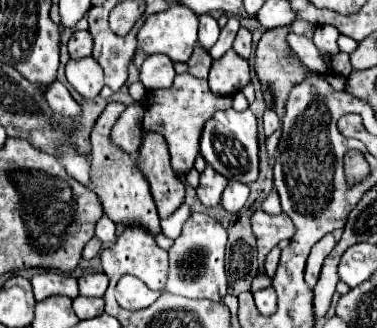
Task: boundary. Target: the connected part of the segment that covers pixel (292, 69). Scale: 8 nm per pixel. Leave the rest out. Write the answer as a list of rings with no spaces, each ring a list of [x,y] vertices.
[[[296,20],[290,27],[277,27],[277,29],[269,29],[265,31],[265,35],[261,37],[259,45],[257,45],[257,53],[255,53],[255,71],[257,71],[257,77],[263,85],[263,89],[269,89],[271,97],[273,97],[273,111],[277,115],[285,115],[285,101],[287,101],[287,95],[291,91],[291,85],[297,83],[301,77],[303,77],[303,69],[299,65],[291,65],[287,61],[287,55],[291,49],[285,41],[287,33],[291,32],[293,28],[304,28],[306,29],[306,36],[312,36],[315,32],[315,26],[304,20]]]

